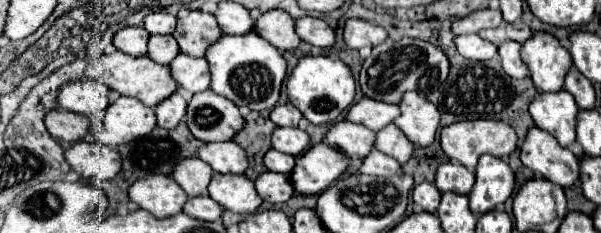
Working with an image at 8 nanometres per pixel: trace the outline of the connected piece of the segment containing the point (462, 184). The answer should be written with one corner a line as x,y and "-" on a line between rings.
457,162
441,164
437,168
437,174
435,174
435,186
441,192
469,194
473,182
475,182
475,174

